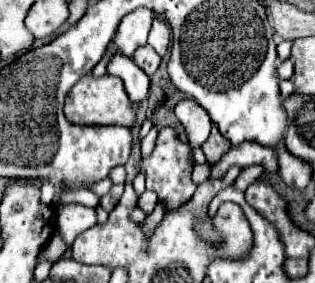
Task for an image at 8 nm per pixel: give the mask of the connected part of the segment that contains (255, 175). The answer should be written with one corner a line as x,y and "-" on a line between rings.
251,165
251,167
245,167
239,173
237,181
235,181
235,187
239,187
241,191
245,191
253,181
257,181
261,175
265,173
265,169
261,165

